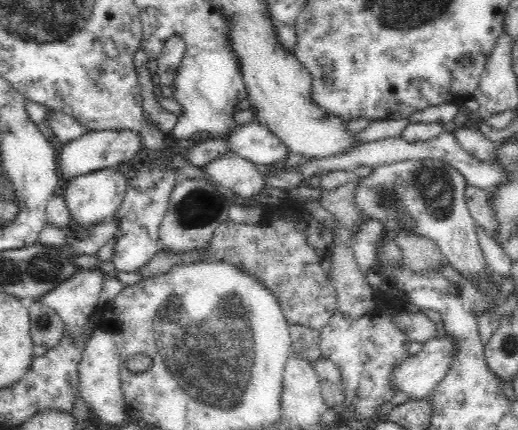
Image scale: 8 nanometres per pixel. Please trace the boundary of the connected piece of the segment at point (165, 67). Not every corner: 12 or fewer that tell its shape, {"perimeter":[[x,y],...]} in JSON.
{"perimeter":[[177,35],[166,39],[157,57],[161,86],[174,83],[186,53]]}

